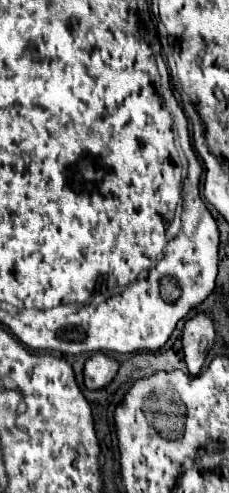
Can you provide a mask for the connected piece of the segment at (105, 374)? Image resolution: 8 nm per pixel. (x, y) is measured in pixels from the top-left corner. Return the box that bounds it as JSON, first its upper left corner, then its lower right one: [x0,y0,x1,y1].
[83,354,119,390]

